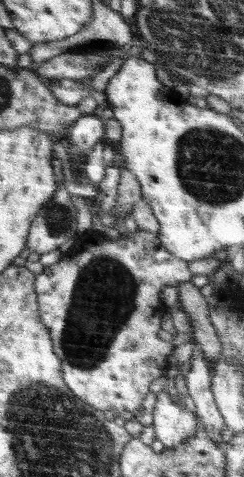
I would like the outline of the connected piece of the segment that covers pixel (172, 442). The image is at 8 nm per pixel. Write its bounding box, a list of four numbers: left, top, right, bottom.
[152,390,197,449]

